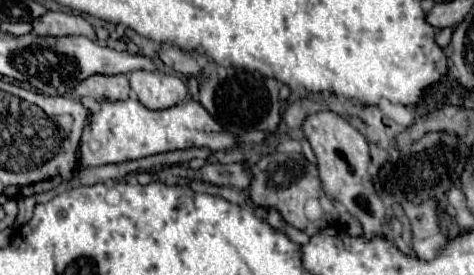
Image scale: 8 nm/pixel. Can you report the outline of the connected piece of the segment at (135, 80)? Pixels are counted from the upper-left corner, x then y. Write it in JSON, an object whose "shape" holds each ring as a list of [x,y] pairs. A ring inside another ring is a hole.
{"shape":[[[133,71],[129,75],[131,89],[137,99],[153,111],[169,109],[187,101],[187,83],[179,75],[163,75],[163,71]]]}

